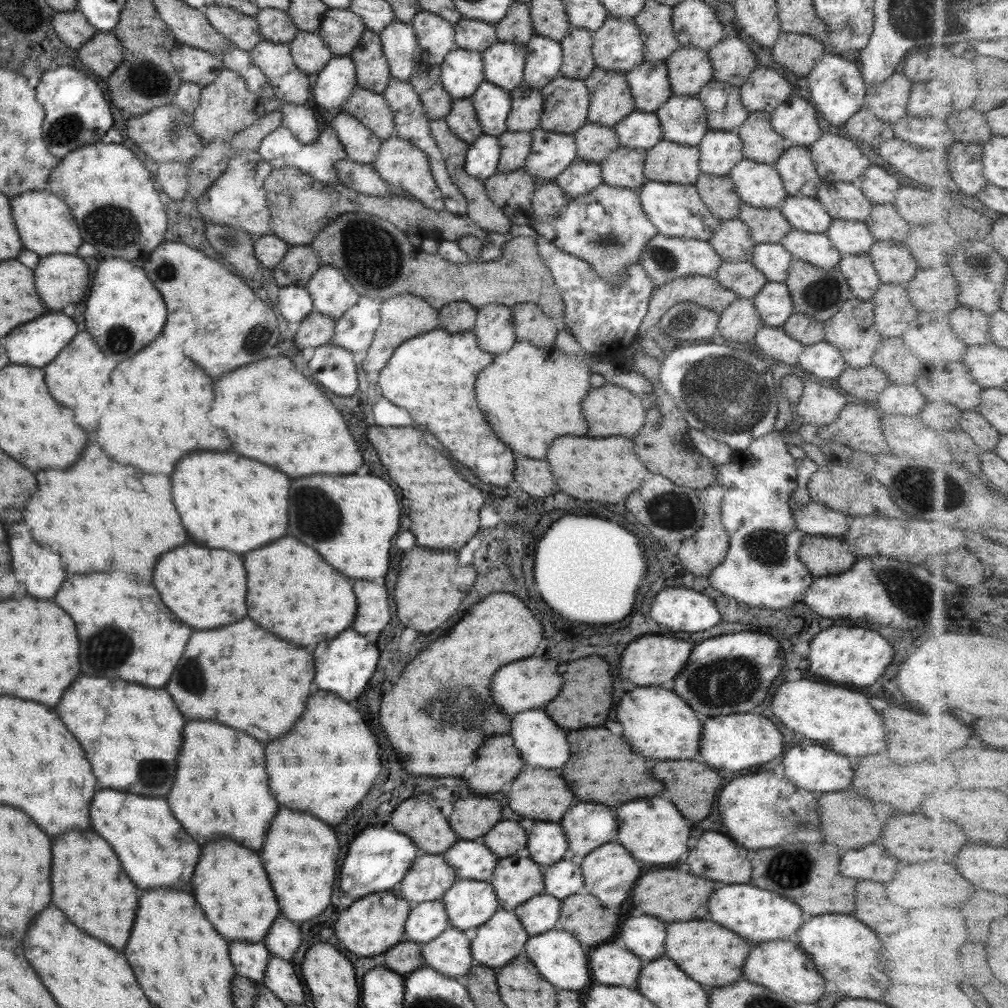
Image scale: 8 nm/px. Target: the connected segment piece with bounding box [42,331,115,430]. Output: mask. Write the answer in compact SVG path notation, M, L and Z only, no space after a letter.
M81 331L75 335L65 348L46 364L42 369L45 372L45 386L51 394L53 400L57 400L61 406L71 408L73 414L77 408L83 408L87 414L87 428L83 430L93 430L97 428L97 420L99 416L103 416L107 412L107 406L111 402L111 384L109 384L109 374L115 368L115 362L105 358L99 348L95 346L95 342L91 340L91 336L86 331Z

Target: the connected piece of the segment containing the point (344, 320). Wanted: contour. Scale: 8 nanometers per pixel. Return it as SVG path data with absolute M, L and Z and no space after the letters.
M359 297L357 303L334 321L330 344L351 354L367 352L379 325L380 301Z

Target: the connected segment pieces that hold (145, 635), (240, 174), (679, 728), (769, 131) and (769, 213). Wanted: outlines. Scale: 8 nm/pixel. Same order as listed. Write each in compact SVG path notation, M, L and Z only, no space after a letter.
M121 572L67 576L61 584L61 590L57 590L57 594L53 596L53 602L61 610L65 610L75 624L79 624L75 626L79 638L79 664L85 676L125 680L151 688L163 688L175 664L179 662L191 634L185 624L181 624L177 618L173 618L173 614L169 614L169 610L159 602L159 596L151 586L137 586L129 582L127 576Z
M235 151L221 176L195 201L203 222L231 226L254 237L270 233L270 212L262 184L271 169L258 151Z
M659 686L631 687L615 708L615 718L623 728L629 746L637 748L641 756L657 760L689 760L699 752L701 718L672 690Z
M748 111L747 119L735 132L742 142L743 159L771 165L785 150L785 140L772 129L767 111Z
M743 202L738 219L749 228L749 236L757 243L778 243L790 230L791 226L777 209L753 208Z

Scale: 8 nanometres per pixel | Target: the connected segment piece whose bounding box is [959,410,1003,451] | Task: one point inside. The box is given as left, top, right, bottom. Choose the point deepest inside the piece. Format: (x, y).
(985, 435)

